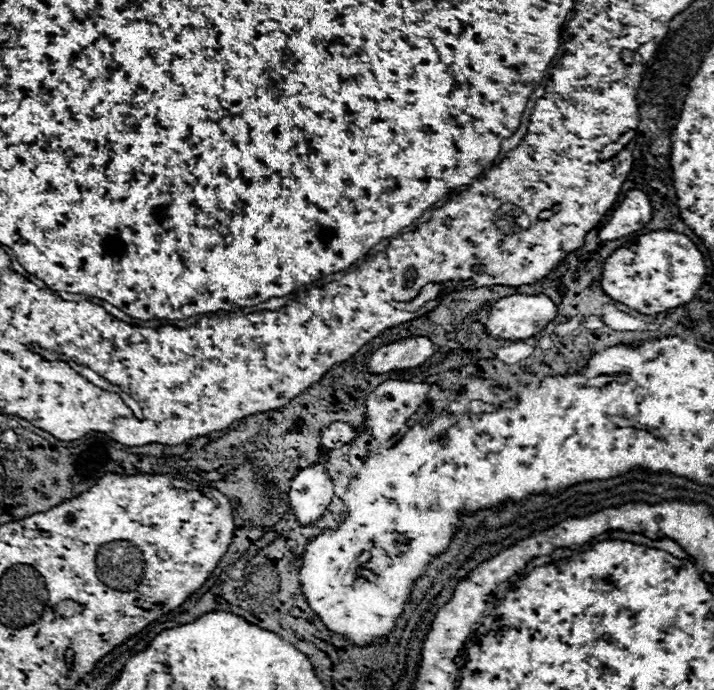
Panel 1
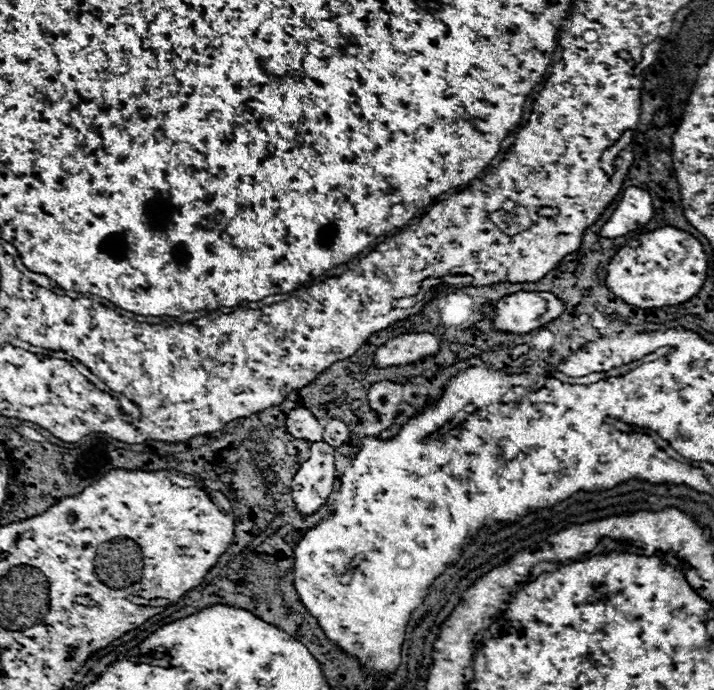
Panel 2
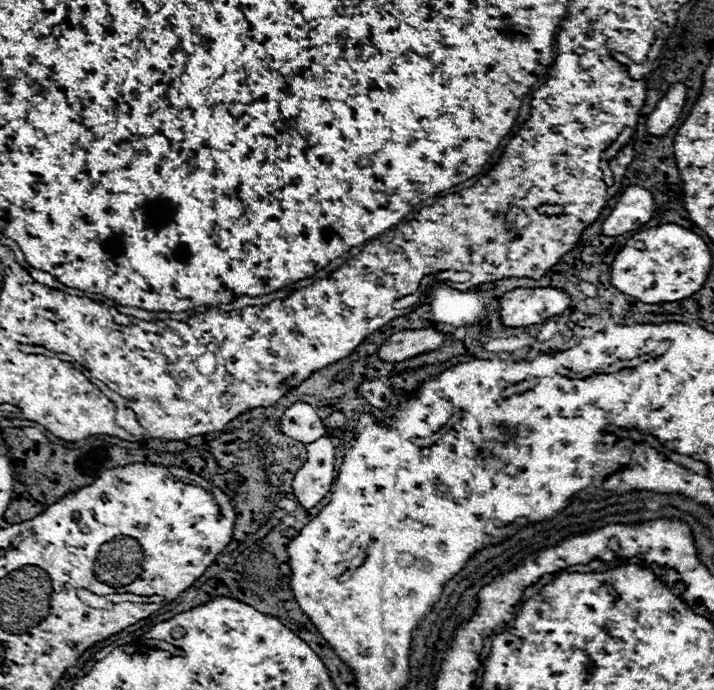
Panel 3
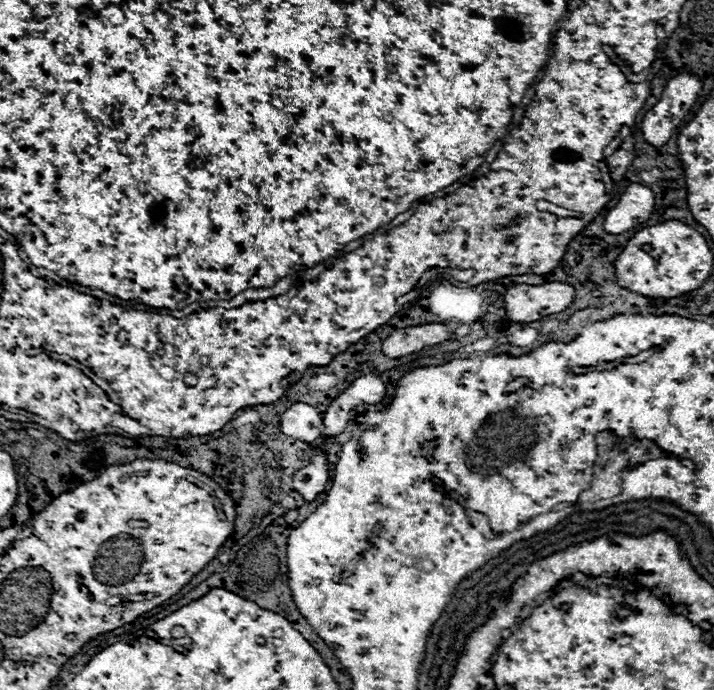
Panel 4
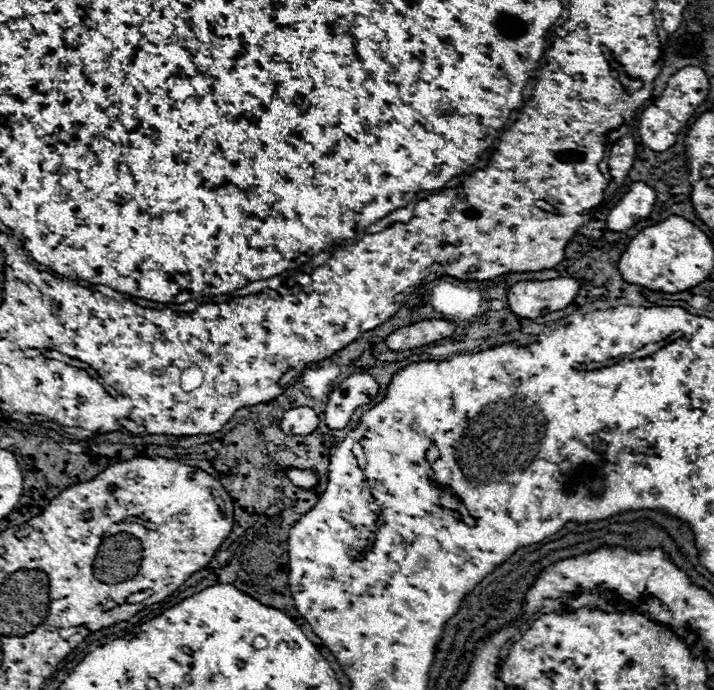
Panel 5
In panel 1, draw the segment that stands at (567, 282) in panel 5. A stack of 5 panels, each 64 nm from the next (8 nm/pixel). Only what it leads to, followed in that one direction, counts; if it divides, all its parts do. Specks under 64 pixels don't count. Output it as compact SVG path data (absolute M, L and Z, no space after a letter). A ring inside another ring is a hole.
M514 294L494 304L484 328L494 338L526 340L540 334L556 318L556 312L548 296Z

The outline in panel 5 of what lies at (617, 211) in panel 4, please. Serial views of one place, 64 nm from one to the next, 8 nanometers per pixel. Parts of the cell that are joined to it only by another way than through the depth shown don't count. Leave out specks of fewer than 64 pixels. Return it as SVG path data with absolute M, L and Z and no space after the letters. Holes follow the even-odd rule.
M634 182L624 194L624 198L608 212L606 218L608 230L624 232L632 228L638 220L650 216L654 202L656 202L656 192L644 182Z

